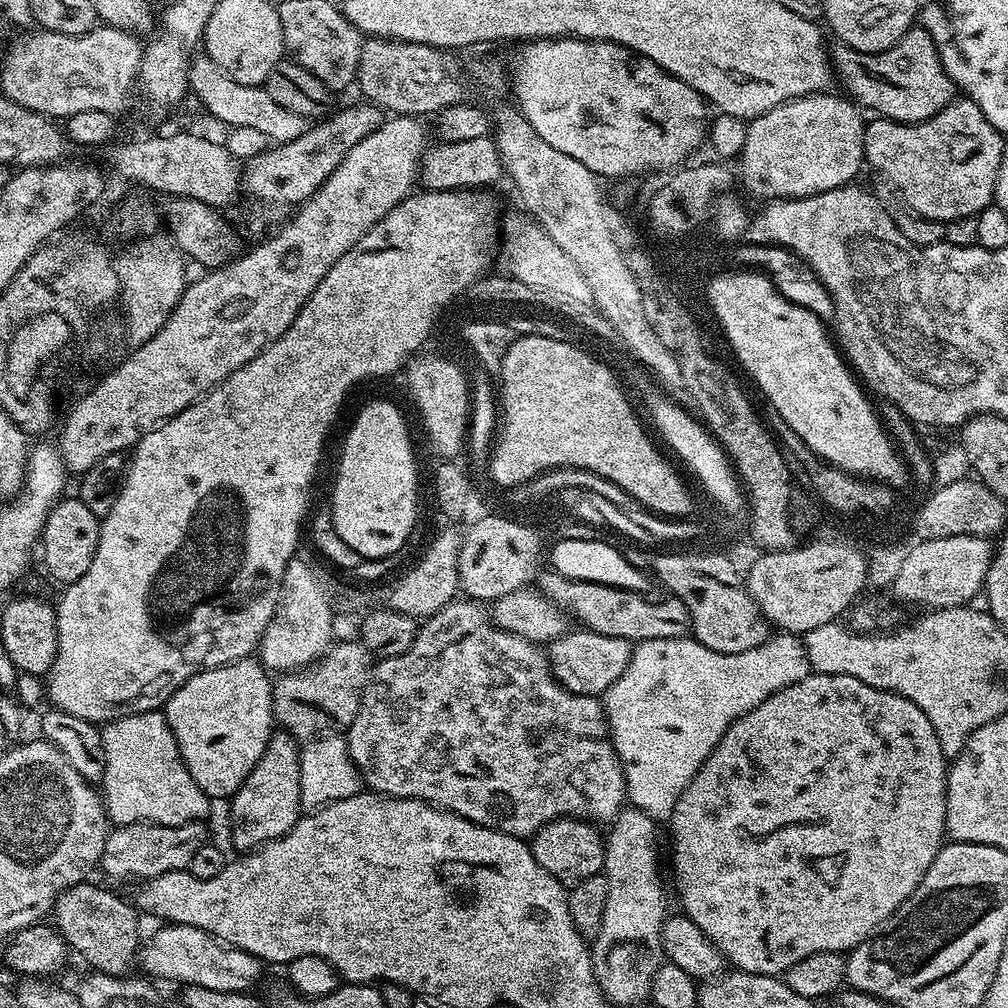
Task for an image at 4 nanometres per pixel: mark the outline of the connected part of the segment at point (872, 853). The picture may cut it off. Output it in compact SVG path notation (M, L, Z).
M821 672L810 674L806 678L802 678L802 682L794 682L790 686L778 690L773 696L766 698L766 702L754 706L754 710L750 710L745 716L739 716L730 725L724 737L718 742L718 746L714 746L714 750L698 770L698 774L694 774L690 786L686 786L686 790L682 790L678 802L674 806L670 817L670 825L672 824L672 872L676 875L676 892L680 895L679 911L688 916L690 922L694 922L694 926L698 926L698 930L702 930L702 934L706 934L706 938L710 938L710 942L714 942L714 946L718 946L718 950L723 954L725 961L733 969L741 972L779 977L788 972L790 966L802 962L802 958L810 958L814 954L822 954L823 952L839 952L841 954L851 952L863 940L867 940L873 932L883 926L895 914L898 906L902 906L902 902L906 902L906 898L910 898L910 894L914 894L918 882L922 882L926 870L930 870L930 862L934 862L934 858L940 853L946 840L944 827L946 826L948 766L949 761L944 755L938 734L934 734L934 726L930 726L930 718L926 718L926 714L922 714L922 710L918 710L918 706L914 706L914 702L902 698L896 692L887 692L881 688L866 686L866 682L862 682L858 678L850 678L846 674L822 674Z

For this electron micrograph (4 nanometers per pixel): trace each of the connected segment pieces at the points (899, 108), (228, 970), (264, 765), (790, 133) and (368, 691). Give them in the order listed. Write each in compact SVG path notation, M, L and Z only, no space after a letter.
M914 26L894 46L881 52L859 52L837 43L830 52L835 75L853 92L857 105L873 108L885 120L917 124L938 114L957 99L956 84L946 74L938 58L938 50L930 34L922 26Z
M165 923L152 937L143 941L138 953L139 967L144 967L149 977L161 976L164 980L177 980L180 986L193 984L206 986L206 990L247 993L260 980L262 962L246 950L233 948L211 936L185 924Z
M283 730L273 731L270 742L258 758L254 770L242 782L240 789L230 797L232 804L232 844L240 850L255 850L261 844L268 844L271 840L282 838L297 822L300 821L302 809L300 806L300 750L301 745L296 737Z
M815 92L808 96L799 96L797 99L788 100L786 103L779 104L759 118L749 121L745 127L743 150L738 157L742 182L745 188L754 196L771 202L778 199L792 199L794 197L808 197L816 193L824 193L826 190L840 188L844 184L851 183L857 179L856 174L864 166L864 125L865 119L861 118L858 111L859 107L851 100L834 95L834 92Z
M457 598L441 612L427 617L419 625L410 650L375 661L372 674L368 677L368 687L364 689L364 697L358 706L358 714L346 729L346 739L348 756L356 764L361 781L371 791L397 800L424 800L445 812L453 812L456 816L481 824L483 828L493 828L502 834L531 838L542 826L560 819L561 816L583 818L604 826L626 804L626 778L612 745L612 737L608 735L608 719L603 703L595 696L574 694L563 688L552 676L552 665L549 664L545 649L541 645L532 644L526 638L518 638L518 634L502 630L492 623L491 615L483 603L467 598Z

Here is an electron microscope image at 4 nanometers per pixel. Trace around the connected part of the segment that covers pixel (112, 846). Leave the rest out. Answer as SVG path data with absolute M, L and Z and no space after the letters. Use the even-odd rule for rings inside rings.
M203 823L182 826L161 824L122 824L108 833L108 841L100 859L99 867L112 880L136 880L143 882L158 878L158 874L182 872L187 869L190 858L209 839Z

